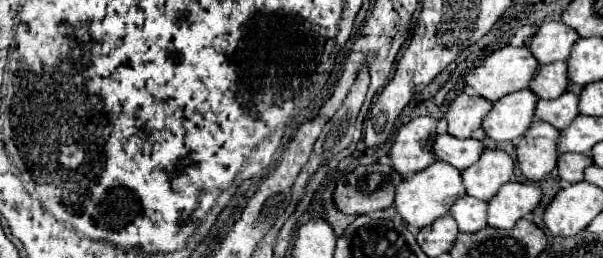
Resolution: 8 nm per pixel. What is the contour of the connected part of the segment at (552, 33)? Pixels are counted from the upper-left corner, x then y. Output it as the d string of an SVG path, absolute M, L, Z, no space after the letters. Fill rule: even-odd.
M546 22L534 34L530 50L540 64L550 64L558 60L568 60L578 40L578 32L564 22Z

